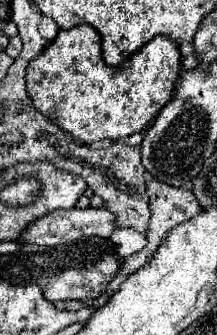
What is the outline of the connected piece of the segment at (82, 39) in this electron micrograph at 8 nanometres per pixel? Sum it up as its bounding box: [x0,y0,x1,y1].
[28,24,180,144]

